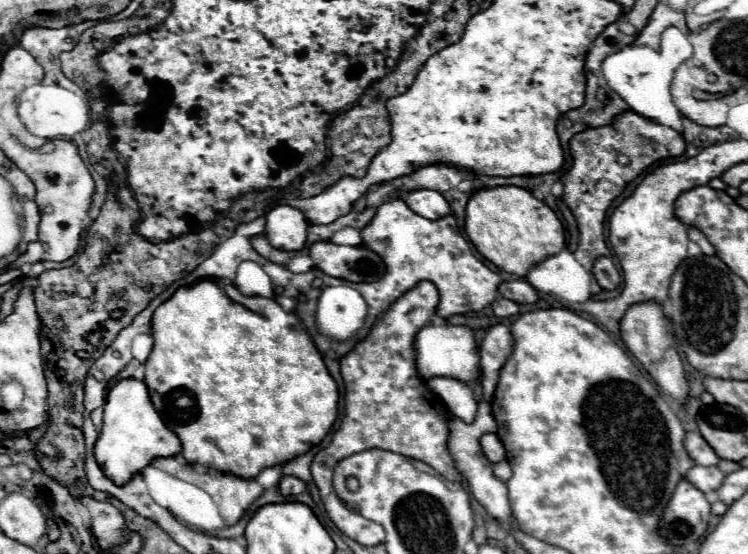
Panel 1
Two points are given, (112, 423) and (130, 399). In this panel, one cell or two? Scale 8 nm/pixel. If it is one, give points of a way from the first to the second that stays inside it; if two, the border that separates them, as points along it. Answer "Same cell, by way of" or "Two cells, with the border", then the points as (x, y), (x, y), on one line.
Same cell, by way of (117, 410)

